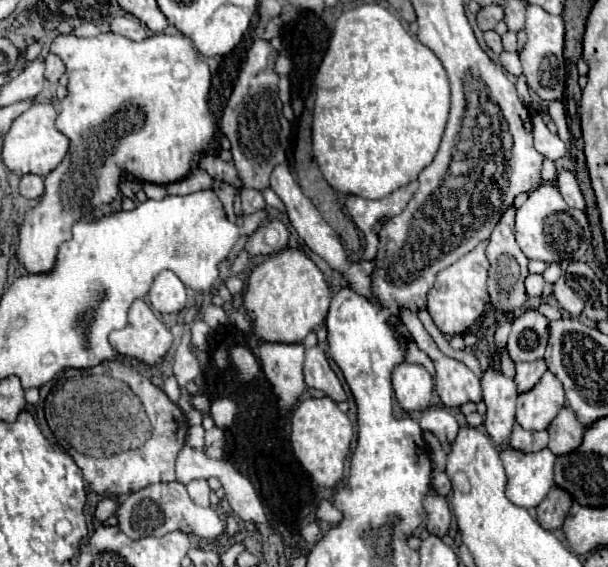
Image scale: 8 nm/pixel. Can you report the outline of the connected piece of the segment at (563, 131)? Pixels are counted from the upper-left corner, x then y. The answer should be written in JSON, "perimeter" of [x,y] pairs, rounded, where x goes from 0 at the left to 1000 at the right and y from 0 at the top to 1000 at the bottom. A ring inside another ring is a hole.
{"perimeter":[[[921,176],[906,178],[901,185],[901,199],[905,208],[911,212],[911,219],[918,222],[918,240],[924,250],[938,250],[938,229],[934,229],[934,215],[931,198],[928,198],[928,183]]]}

